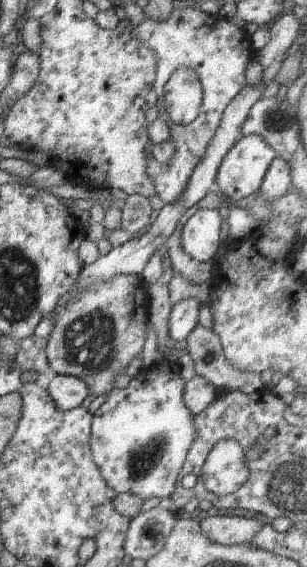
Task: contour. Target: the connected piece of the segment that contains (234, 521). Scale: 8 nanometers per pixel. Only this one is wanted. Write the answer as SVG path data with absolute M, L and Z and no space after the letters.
M208 516L200 522L203 534L214 543L229 546L249 544L264 527L257 519L245 517Z

